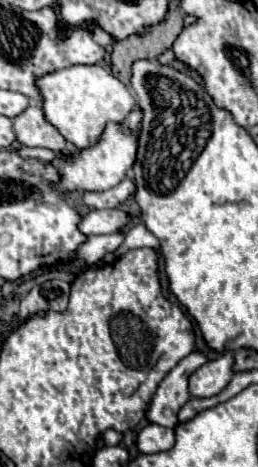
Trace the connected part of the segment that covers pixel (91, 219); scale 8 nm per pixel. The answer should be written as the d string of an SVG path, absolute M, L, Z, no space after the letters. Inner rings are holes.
M118 208L112 210L92 210L88 212L82 222L80 230L90 236L90 234L114 234L122 232L130 224L130 214Z

